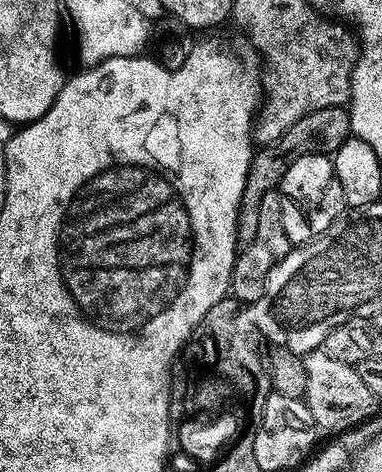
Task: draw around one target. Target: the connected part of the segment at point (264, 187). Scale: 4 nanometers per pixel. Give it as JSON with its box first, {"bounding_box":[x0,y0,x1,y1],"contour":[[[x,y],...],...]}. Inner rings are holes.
{"bounding_box":[237,106,352,247],"contour":[[[326,106],[317,112],[309,112],[289,128],[275,142],[264,145],[263,150],[256,149],[251,156],[249,172],[245,180],[245,192],[239,205],[239,236],[237,239],[240,247],[249,244],[257,232],[257,212],[261,208],[261,200],[265,192],[279,190],[279,182],[289,172],[295,158],[309,156],[310,154],[325,154],[333,156],[345,144],[347,138],[352,137],[350,109],[341,106]]]}

